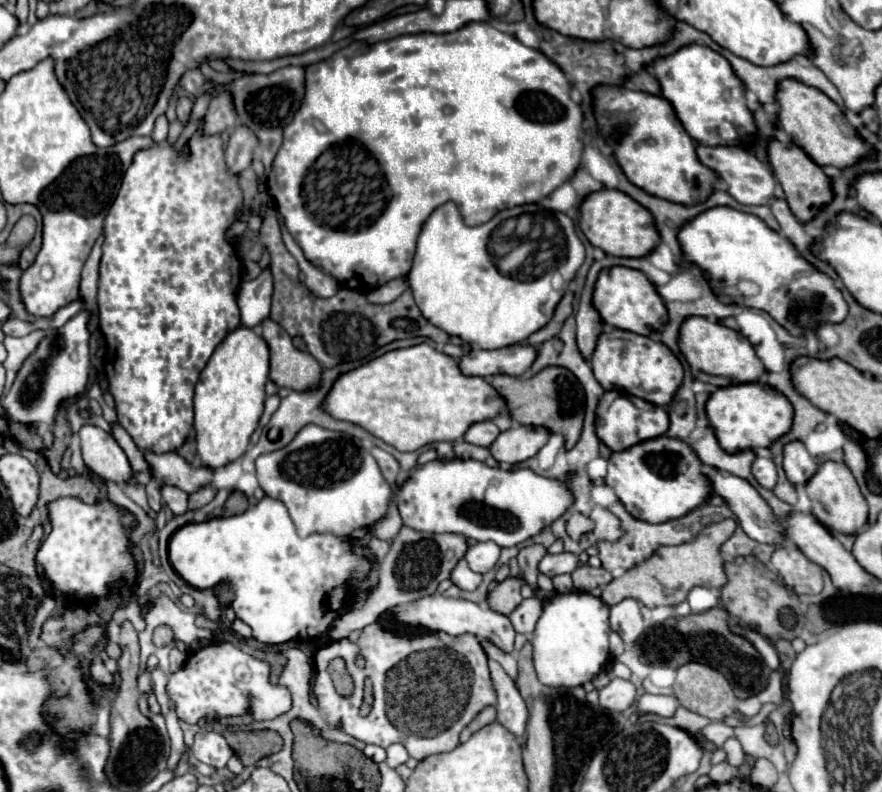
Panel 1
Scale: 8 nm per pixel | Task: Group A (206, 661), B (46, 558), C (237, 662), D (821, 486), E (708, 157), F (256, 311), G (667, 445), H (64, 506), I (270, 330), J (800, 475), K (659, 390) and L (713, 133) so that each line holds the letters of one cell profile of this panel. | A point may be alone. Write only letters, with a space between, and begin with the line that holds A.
A C
B H
D
E
F
G
I
J
K
L

